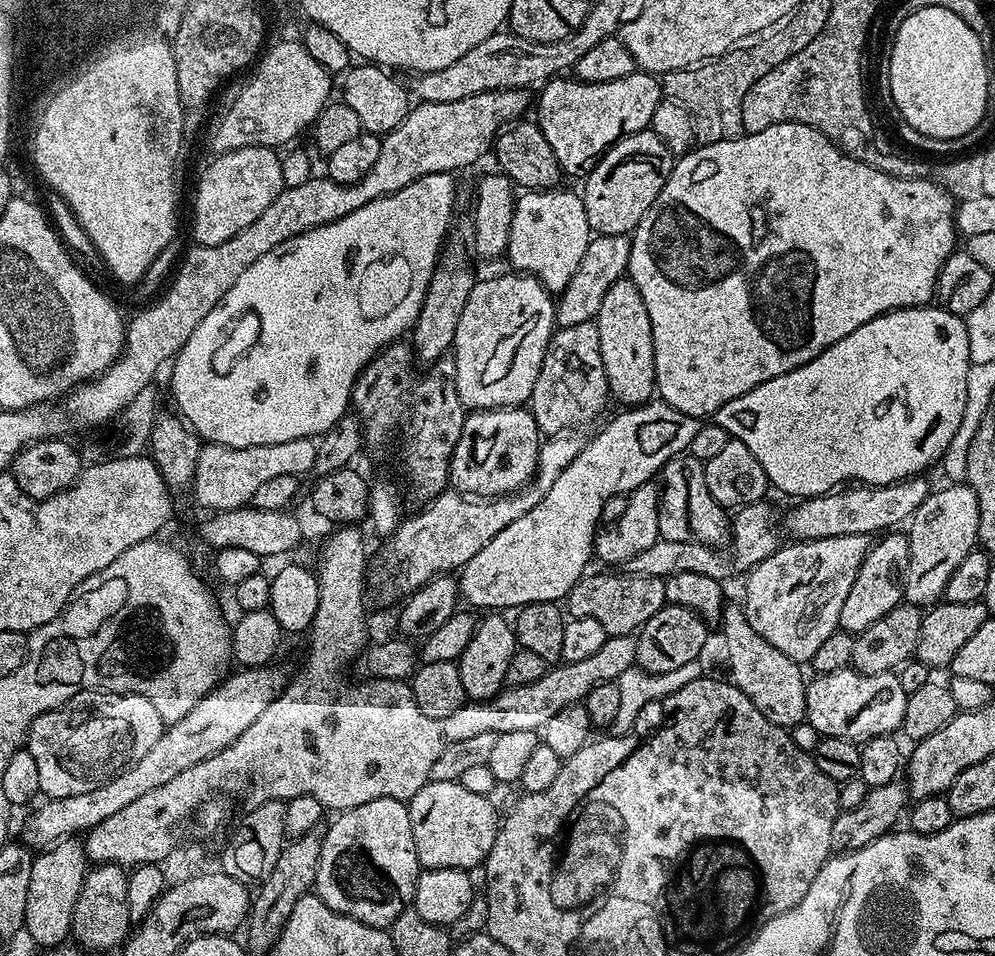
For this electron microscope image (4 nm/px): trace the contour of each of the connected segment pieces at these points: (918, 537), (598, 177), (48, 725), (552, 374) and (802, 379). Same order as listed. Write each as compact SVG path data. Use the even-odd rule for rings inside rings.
M948 482L945 488L929 491L927 498L912 515L906 535L910 546L908 569L904 575L904 600L924 610L943 597L950 574L958 570L962 558L977 547L978 498L964 482Z
M645 130L623 136L597 160L583 181L586 218L598 236L628 236L635 232L646 210L654 206L672 173L674 157L655 132Z
M89 690L79 692L61 708L50 710L38 718L28 728L26 750L34 754L34 763L38 765L38 786L48 800L70 798L74 794L87 794L89 790L118 778L138 758L142 758L154 747L154 742L162 738L166 725L164 719L154 710L146 698L129 692L105 692Z
M587 320L586 322L578 322L578 326L566 326L565 328L557 327L552 334L552 341L548 343L548 349L544 355L542 366L538 370L538 378L534 382L534 390L532 391L532 399L530 401L530 411L534 422L540 427L541 433L545 437L558 436L561 434L571 433L573 430L580 430L583 424L588 424L600 411L604 408L604 403L609 403L610 393L608 390L608 383L606 382L606 370L602 366L602 346L598 342L598 326L595 322Z
M939 306L923 308L899 308L893 312L882 314L878 318L870 318L866 326L858 326L851 334L846 334L842 342L834 342L818 358L806 362L806 366L798 366L790 370L790 374L782 374L778 378L770 378L770 382L762 382L762 386L754 386L746 394L726 402L721 408L720 423L728 431L729 437L741 442L750 449L750 454L762 462L762 470L766 470L769 485L780 492L789 492L795 498L807 498L817 495L819 484L836 486L839 480L848 482L863 482L868 486L877 484L897 484L899 480L909 480L912 476L927 473L932 463L939 461L950 446L954 434L958 434L958 426L962 426L962 410L966 410L966 374L969 358L966 350L967 326L965 317L956 316Z

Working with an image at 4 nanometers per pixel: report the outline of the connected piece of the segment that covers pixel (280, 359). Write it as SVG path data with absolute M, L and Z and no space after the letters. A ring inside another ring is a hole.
M439 172L438 174L426 174L422 178L418 178L418 182L410 182L410 186L402 186L402 190L394 190L394 194L389 196L383 196L378 198L374 202L366 202L366 206L358 206L358 210L354 210L354 214L346 214L346 218L338 218L334 222L329 224L323 224L317 228L311 228L306 230L302 234L298 234L294 238L290 238L286 242L282 242L278 246L274 246L274 250L270 250L270 254L262 254L262 258L258 258L258 262L254 262L249 268L238 277L238 282L234 282L234 286L230 286L230 290L226 290L226 298L222 298L222 302L218 302L218 306L214 306L214 310L210 310L210 314L206 314L206 318L202 318L202 322L198 322L198 326L194 326L194 334L190 334L190 338L182 346L182 350L178 355L171 361L170 369L172 368L172 400L176 405L174 405L175 411L179 415L183 416L184 421L188 424L190 428L196 431L197 436L200 437L201 441L207 442L209 444L221 444L227 448L245 448L246 446L270 446L274 442L294 442L294 438L306 438L307 440L313 438L319 438L324 435L325 432L329 432L334 425L339 422L339 420L346 415L349 411L348 399L352 396L352 387L356 384L356 379L360 376L360 371L363 373L368 367L368 363L372 361L377 354L379 354L383 348L387 348L389 344L399 341L400 336L409 331L412 325L415 324L418 314L420 313L420 307L422 306L422 298L426 294L428 289L428 283L432 277L432 272L436 268L436 262L440 259L442 255L442 249L445 247L446 239L444 240L444 235L448 232L448 227L452 224L452 211L456 208L456 179L457 177L451 172ZM247 312L253 312L254 315L260 319L260 333L256 336L256 345L249 350L245 356L240 356L232 364L232 369L229 372L216 372L216 368L212 365L212 359L216 356L216 351L224 344L224 335L228 332L228 327L235 322L239 316L244 316Z

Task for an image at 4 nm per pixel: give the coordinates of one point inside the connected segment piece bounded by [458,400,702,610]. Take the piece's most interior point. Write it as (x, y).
(540, 557)

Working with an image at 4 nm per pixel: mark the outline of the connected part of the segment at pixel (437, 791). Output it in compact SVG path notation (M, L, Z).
M429 779L428 783L407 801L410 814L410 830L414 838L414 850L420 859L421 869L429 868L463 868L465 870L479 869L485 858L490 854L490 846L494 846L496 831L500 829L501 817L496 816L496 808L493 801L482 794L474 794L466 790L455 780L450 782L438 782Z

